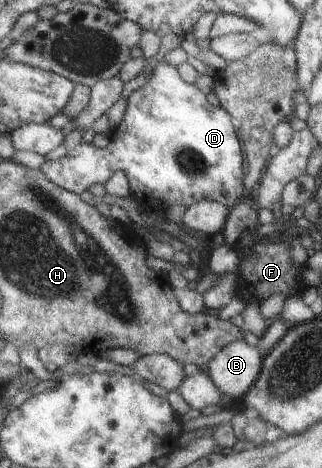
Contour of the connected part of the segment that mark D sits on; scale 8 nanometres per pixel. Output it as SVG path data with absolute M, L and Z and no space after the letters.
M162 60L156 63L150 80L129 95L122 121L110 133L109 143L104 149L81 142L62 158L45 161L39 169L51 183L78 195L91 185L106 184L116 171L123 171L130 183L130 196L140 203L154 196L169 206L183 205L188 208L201 200L213 200L234 209L238 199L245 194L244 157L232 117L220 106L212 106L207 95L178 74L176 66Z

